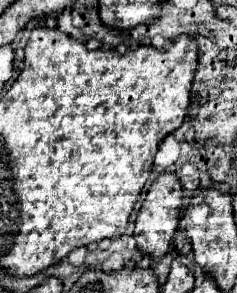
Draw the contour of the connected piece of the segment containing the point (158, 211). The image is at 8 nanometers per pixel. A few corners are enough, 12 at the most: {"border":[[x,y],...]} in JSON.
{"border":[[162,172],[136,218],[142,256],[170,252],[182,182]]}

